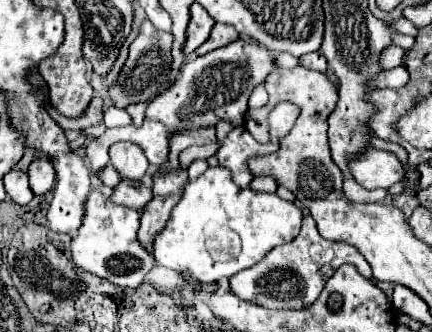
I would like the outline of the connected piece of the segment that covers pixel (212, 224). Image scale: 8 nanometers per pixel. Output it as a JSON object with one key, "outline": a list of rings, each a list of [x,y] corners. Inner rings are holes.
{"outline":[[[209,167],[199,179],[185,185],[179,205],[175,205],[167,227],[155,239],[155,259],[175,271],[189,271],[197,281],[211,283],[223,277],[231,277],[255,263],[259,263],[269,249],[293,241],[301,229],[303,213],[295,203],[279,199],[275,193],[255,193],[249,187],[237,187],[223,167]]]}

